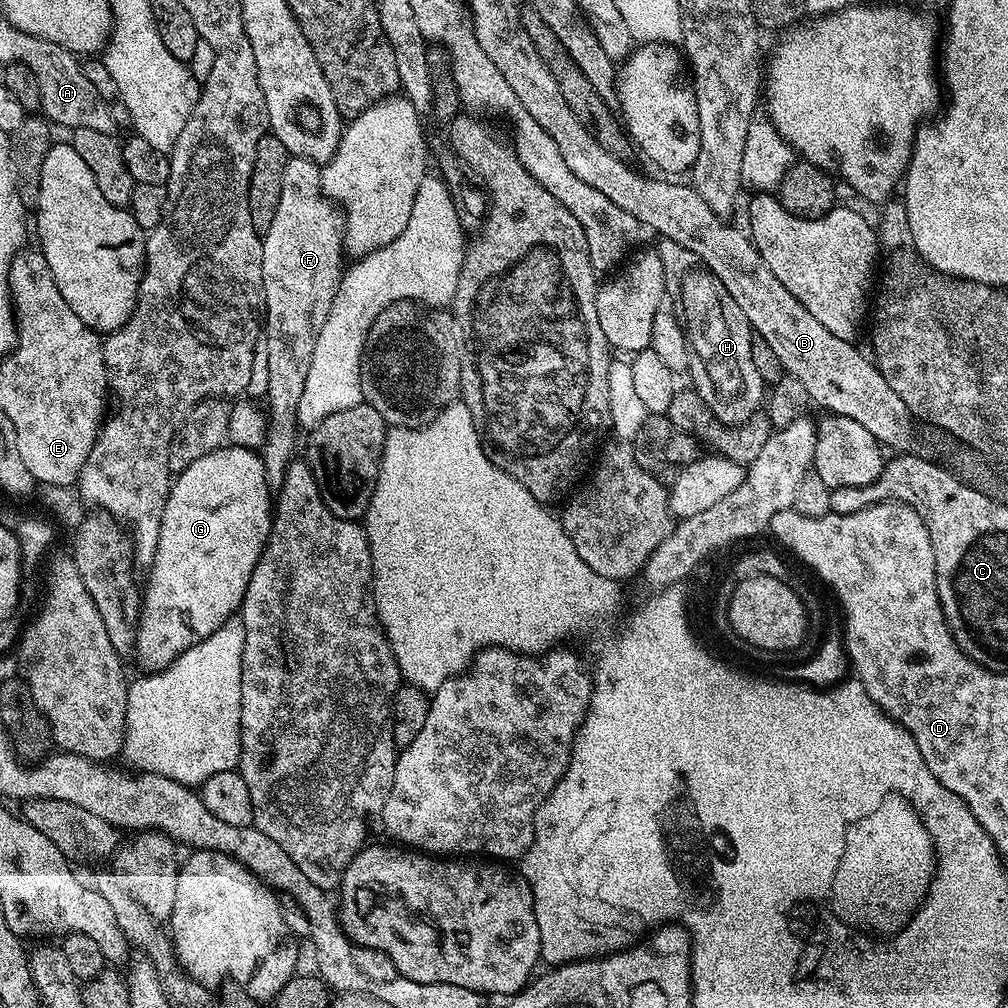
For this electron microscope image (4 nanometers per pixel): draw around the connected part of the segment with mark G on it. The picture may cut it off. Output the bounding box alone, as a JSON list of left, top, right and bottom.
[135,446,274,673]

